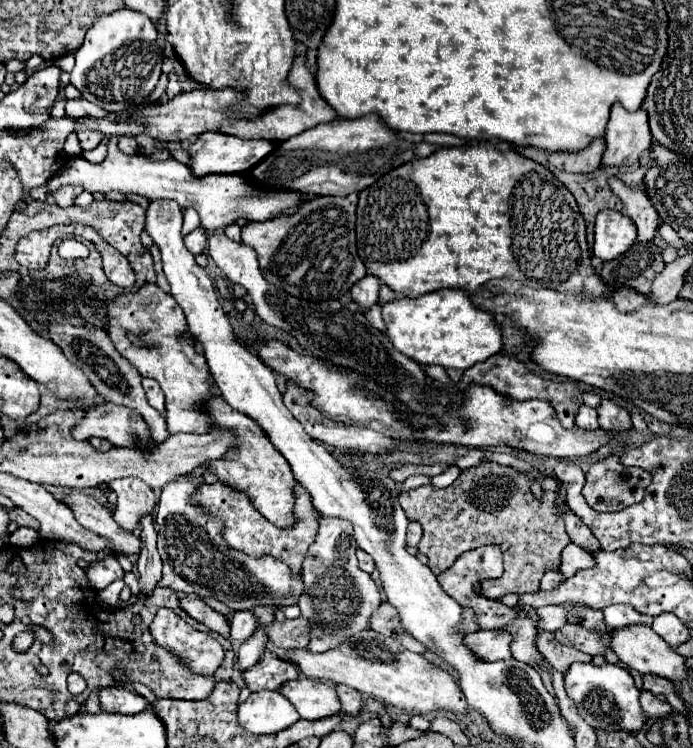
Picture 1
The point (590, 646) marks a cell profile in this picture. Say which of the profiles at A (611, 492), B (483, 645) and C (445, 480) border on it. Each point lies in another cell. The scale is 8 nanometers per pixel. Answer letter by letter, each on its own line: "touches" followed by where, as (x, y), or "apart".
A: apart
B: apart
C: apart

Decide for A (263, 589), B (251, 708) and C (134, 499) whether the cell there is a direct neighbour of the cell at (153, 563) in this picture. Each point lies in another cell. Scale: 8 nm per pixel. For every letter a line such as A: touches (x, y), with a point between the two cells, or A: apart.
A: touches (159, 555)
B: apart
C: touches (143, 516)

